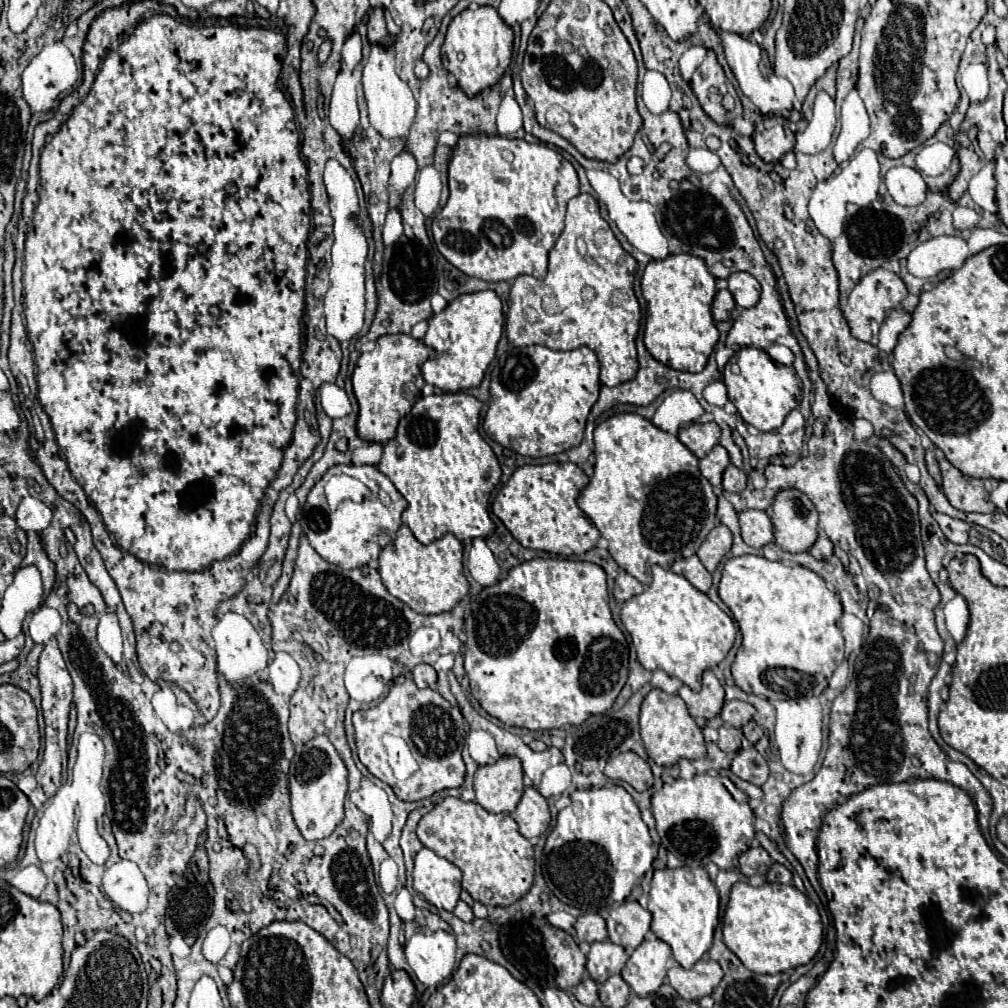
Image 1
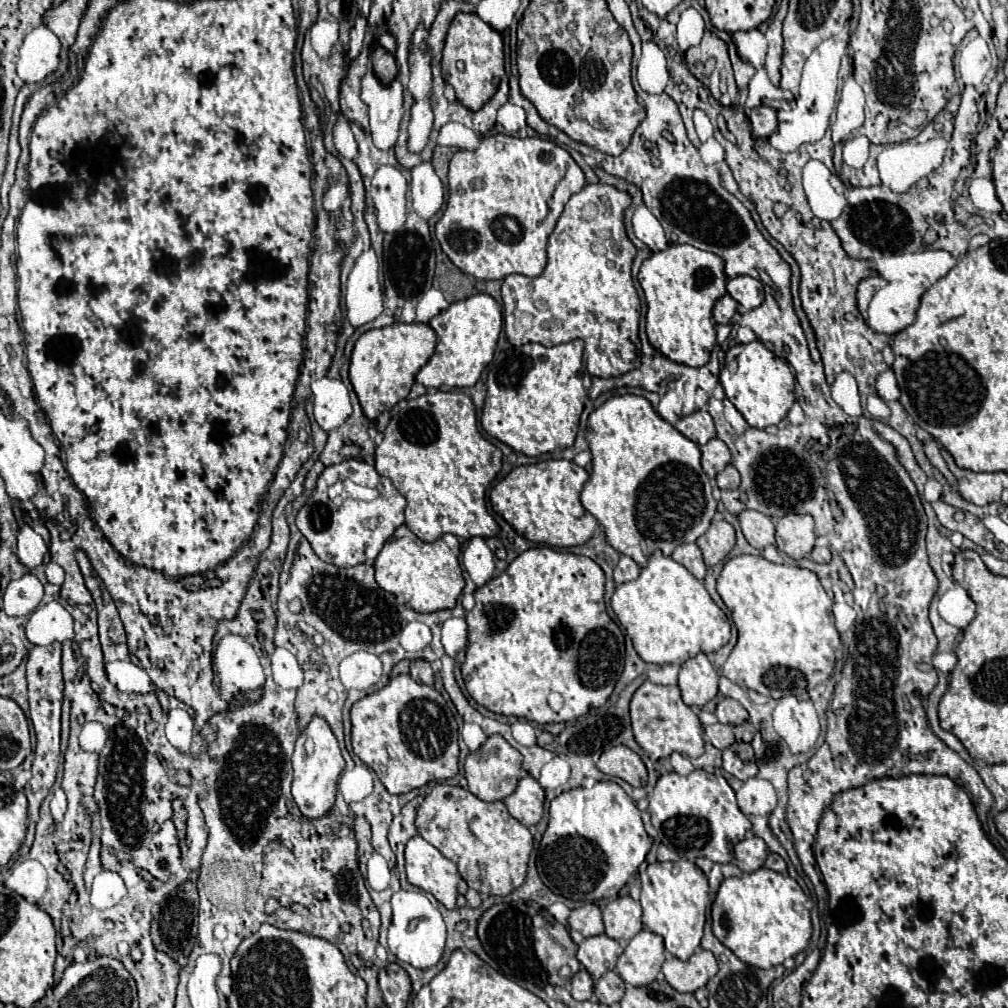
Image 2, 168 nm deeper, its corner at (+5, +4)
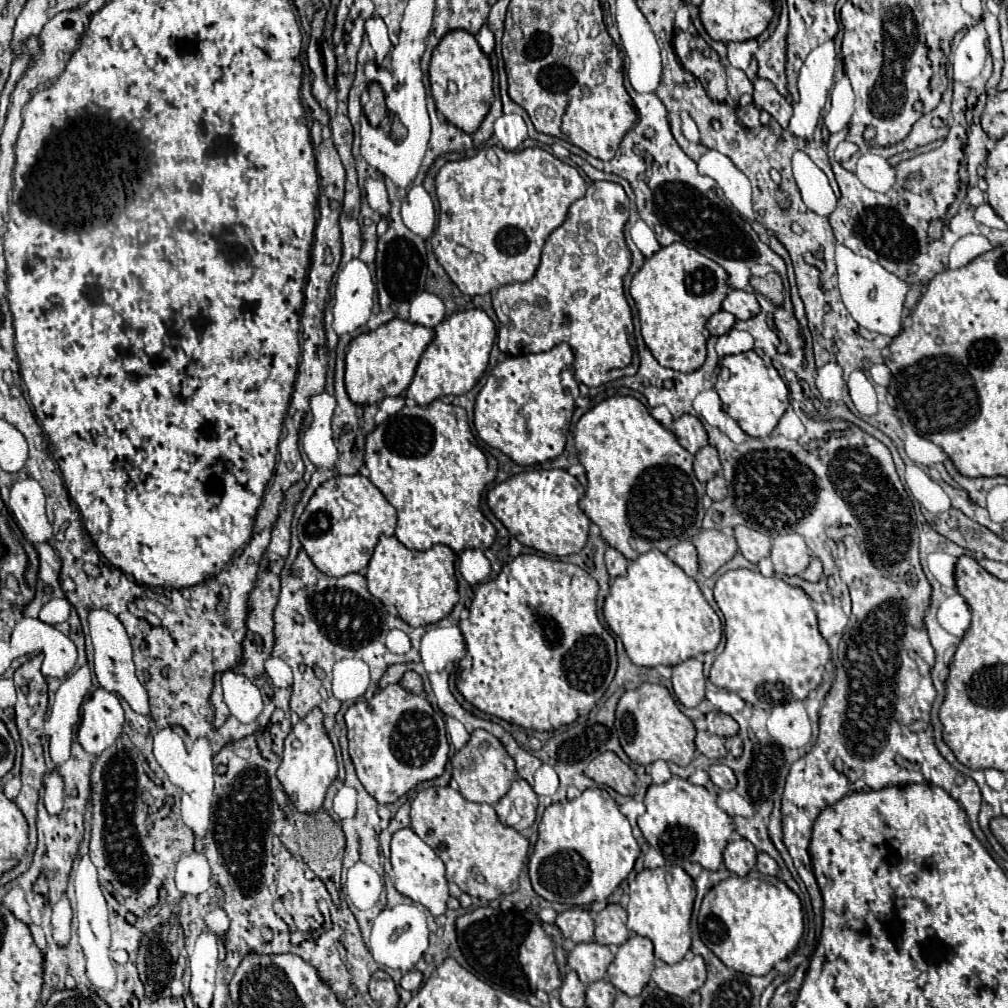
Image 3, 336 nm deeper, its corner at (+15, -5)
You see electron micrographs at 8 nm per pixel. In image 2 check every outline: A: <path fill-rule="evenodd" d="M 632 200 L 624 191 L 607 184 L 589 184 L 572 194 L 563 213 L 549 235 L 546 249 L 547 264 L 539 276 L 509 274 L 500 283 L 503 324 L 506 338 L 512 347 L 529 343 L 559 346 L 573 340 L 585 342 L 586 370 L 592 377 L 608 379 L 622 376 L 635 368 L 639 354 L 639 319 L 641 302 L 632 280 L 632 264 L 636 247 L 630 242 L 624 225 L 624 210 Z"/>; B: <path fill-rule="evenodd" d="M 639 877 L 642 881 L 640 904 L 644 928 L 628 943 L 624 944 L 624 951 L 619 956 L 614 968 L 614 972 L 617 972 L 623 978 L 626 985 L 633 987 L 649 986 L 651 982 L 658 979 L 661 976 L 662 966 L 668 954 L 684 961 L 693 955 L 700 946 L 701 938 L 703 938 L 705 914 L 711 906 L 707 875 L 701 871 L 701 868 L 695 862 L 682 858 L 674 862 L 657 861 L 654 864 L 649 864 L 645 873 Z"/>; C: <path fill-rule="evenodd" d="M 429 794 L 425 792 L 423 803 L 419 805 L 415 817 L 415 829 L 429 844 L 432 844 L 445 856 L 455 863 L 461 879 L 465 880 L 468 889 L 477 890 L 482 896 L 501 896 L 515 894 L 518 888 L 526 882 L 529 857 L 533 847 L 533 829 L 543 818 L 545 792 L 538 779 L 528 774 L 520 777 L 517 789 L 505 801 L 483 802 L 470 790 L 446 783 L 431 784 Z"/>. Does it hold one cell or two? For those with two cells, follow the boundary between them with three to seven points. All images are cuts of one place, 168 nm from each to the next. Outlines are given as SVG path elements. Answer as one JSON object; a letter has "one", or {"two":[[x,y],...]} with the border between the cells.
{"A":"one","B":{"two":[[644,927],[646,926],[662,937],[667,954]]},"C":{"two":[[504,801],[506,809],[532,830]]}}

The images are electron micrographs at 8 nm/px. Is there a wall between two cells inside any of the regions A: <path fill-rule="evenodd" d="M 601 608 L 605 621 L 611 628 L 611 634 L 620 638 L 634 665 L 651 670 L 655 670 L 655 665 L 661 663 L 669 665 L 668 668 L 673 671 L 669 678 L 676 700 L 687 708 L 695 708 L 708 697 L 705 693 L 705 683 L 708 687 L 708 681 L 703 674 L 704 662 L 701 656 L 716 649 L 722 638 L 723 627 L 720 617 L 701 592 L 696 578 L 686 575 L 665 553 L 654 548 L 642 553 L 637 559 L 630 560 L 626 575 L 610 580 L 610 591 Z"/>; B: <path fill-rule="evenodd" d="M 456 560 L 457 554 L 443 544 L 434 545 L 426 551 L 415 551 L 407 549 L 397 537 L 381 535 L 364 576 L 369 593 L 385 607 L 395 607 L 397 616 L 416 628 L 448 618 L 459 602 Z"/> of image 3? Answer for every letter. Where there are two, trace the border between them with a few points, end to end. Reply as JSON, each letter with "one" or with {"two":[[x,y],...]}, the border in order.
{"A":{"two":[[700,656],[687,658],[670,667]]},"B":"one"}

